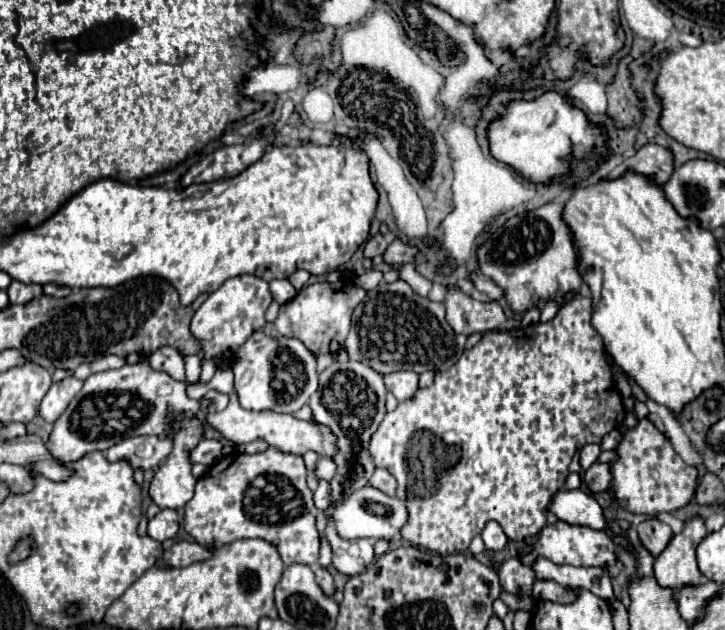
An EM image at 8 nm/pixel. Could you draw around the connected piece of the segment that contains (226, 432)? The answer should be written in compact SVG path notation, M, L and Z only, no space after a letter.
M235 391L230 393L230 403L222 413L208 411L206 423L218 429L228 441L240 445L240 443L250 443L254 439L266 439L270 447L276 447L280 451L292 451L292 453L306 453L308 449L314 449L322 457L332 457L334 455L334 435L320 425L312 425L310 421L300 421L294 419L292 415L282 415L274 411L246 411L240 407L238 395Z

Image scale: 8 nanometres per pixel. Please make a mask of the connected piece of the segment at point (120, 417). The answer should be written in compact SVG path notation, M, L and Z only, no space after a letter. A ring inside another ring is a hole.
M138 361L134 365L90 375L66 411L56 419L46 445L60 461L78 461L94 451L106 451L128 437L160 435L166 429L168 419L202 415L200 409L200 401L186 395L186 385L182 381L152 369L148 361ZM120 395L128 395L128 405L116 403Z

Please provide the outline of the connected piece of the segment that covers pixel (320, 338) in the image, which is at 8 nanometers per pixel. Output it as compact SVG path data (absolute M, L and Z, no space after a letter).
M340 279L336 283L314 283L304 287L296 299L280 305L278 319L274 321L280 335L298 337L314 355L338 353L344 347L344 339L350 329L350 317L356 305L364 299L364 289L356 287L352 279Z

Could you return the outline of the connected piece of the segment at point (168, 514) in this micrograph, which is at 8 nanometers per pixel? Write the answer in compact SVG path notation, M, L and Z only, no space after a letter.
M162 509L154 519L148 521L148 535L156 541L174 539L178 535L178 529L180 529L180 521L174 509Z

